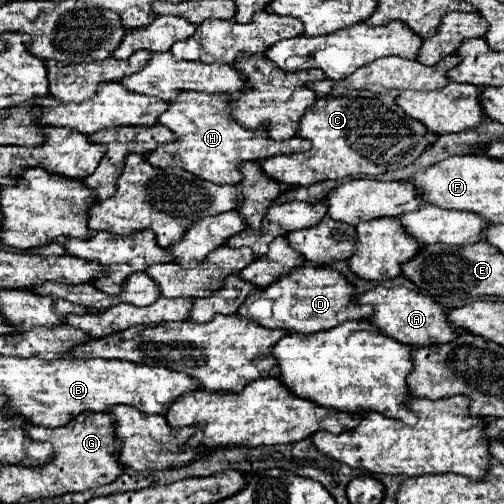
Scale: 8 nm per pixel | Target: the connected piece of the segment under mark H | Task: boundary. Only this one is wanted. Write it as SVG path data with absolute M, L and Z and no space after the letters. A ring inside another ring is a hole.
M197 91L179 93L179 99L173 101L169 109L159 117L159 123L177 133L179 141L161 145L157 151L145 155L147 161L153 167L161 169L181 167L205 181L237 185L243 177L239 173L239 165L245 161L261 161L283 153L303 153L311 149L311 143L301 137L293 137L289 141L275 141L267 135L265 127L257 127L251 131L243 125L237 125L237 121L229 113L231 103L227 101L229 95L207 95Z

